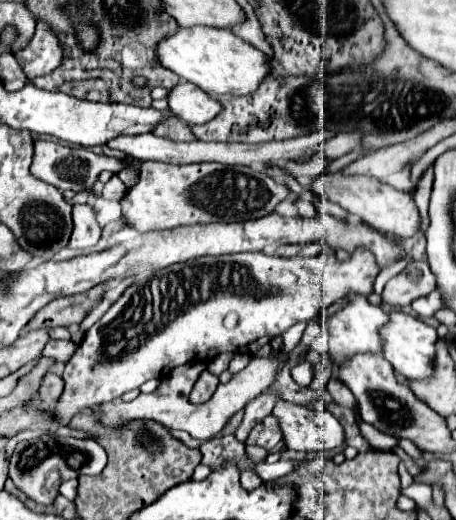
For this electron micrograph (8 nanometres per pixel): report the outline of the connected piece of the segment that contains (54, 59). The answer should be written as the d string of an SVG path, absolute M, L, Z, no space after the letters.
M38 21L28 45L16 51L16 61L28 79L52 73L58 65L62 65L62 57L62 43L54 33L54 27L46 25L46 21Z

